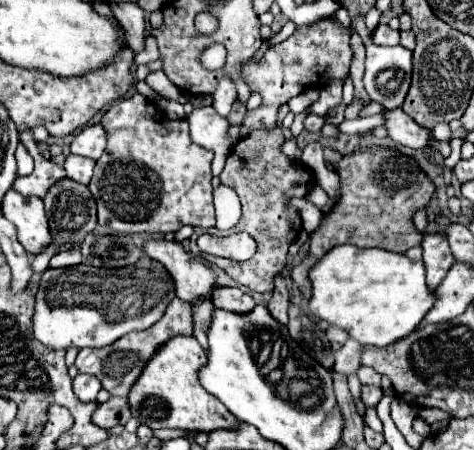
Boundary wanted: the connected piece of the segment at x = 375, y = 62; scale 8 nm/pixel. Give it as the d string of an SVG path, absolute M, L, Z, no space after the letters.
M364 17L352 21L354 29L362 38L366 48L366 72L364 72L364 88L372 102L382 104L382 110L396 110L404 104L404 98L410 88L410 74L412 74L412 52L402 46L376 46L369 40L370 33Z

